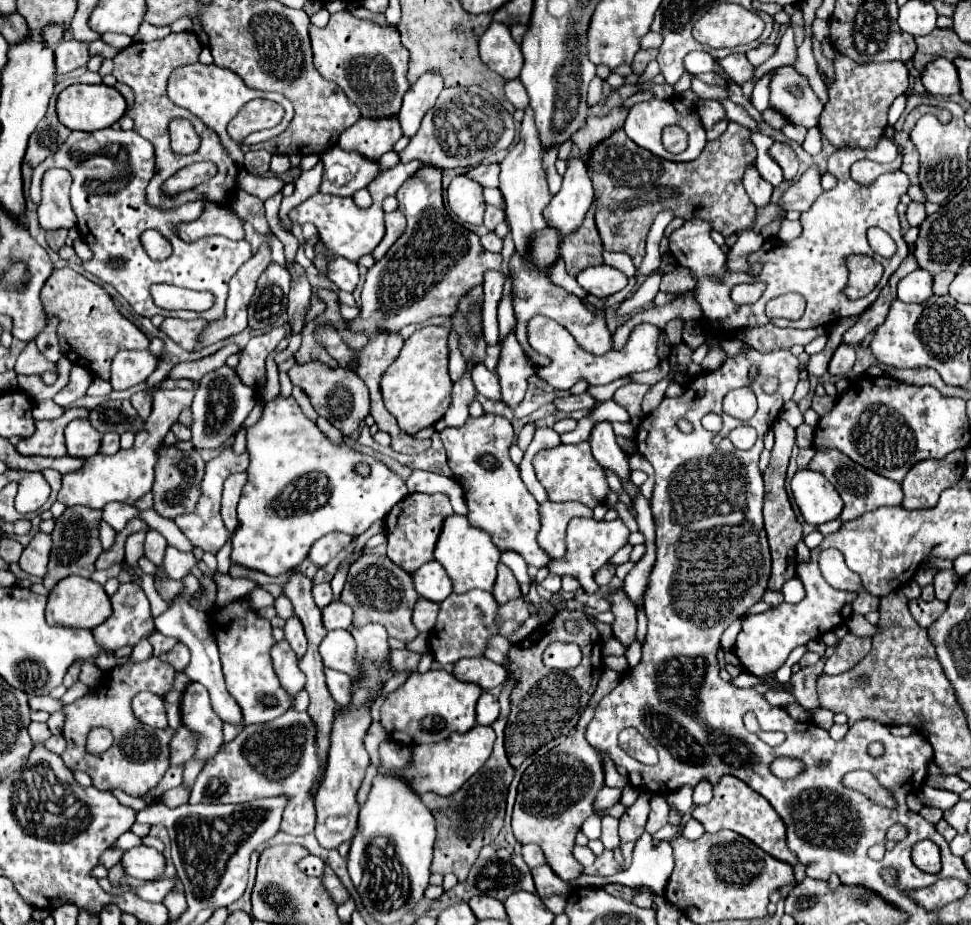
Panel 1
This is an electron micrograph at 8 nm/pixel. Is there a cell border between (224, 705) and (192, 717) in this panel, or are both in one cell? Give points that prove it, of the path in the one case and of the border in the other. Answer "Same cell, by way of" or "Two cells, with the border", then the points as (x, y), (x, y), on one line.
Two cells, with the border (192, 682), (200, 683), (208, 689), (213, 709), (215, 710), (215, 713), (219, 715), (220, 720), (223, 720), (224, 722)

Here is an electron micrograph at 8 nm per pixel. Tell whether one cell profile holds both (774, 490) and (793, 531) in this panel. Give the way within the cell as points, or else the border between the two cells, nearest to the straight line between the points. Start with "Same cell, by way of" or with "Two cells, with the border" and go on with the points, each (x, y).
Same cell, by way of (774, 513)

